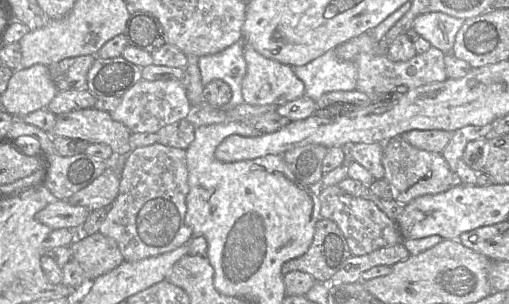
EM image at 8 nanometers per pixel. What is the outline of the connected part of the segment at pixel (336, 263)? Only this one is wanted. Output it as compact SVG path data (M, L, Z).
M322 218L316 223L314 237L307 252L285 262L282 273L302 271L317 282L328 282L352 255L337 224Z

